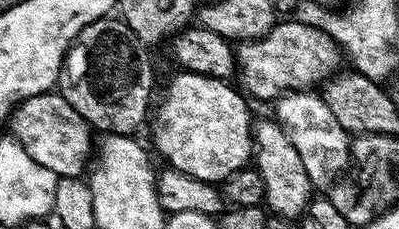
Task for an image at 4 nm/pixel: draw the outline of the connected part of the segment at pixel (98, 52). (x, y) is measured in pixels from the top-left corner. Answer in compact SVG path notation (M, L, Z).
M104 17L93 21L81 29L63 58L58 94L63 95L65 101L69 101L69 105L73 105L73 109L77 109L79 116L96 132L134 136L135 130L146 119L148 122L152 106L151 86L155 83L155 75L151 72L147 51L145 44L122 18Z

